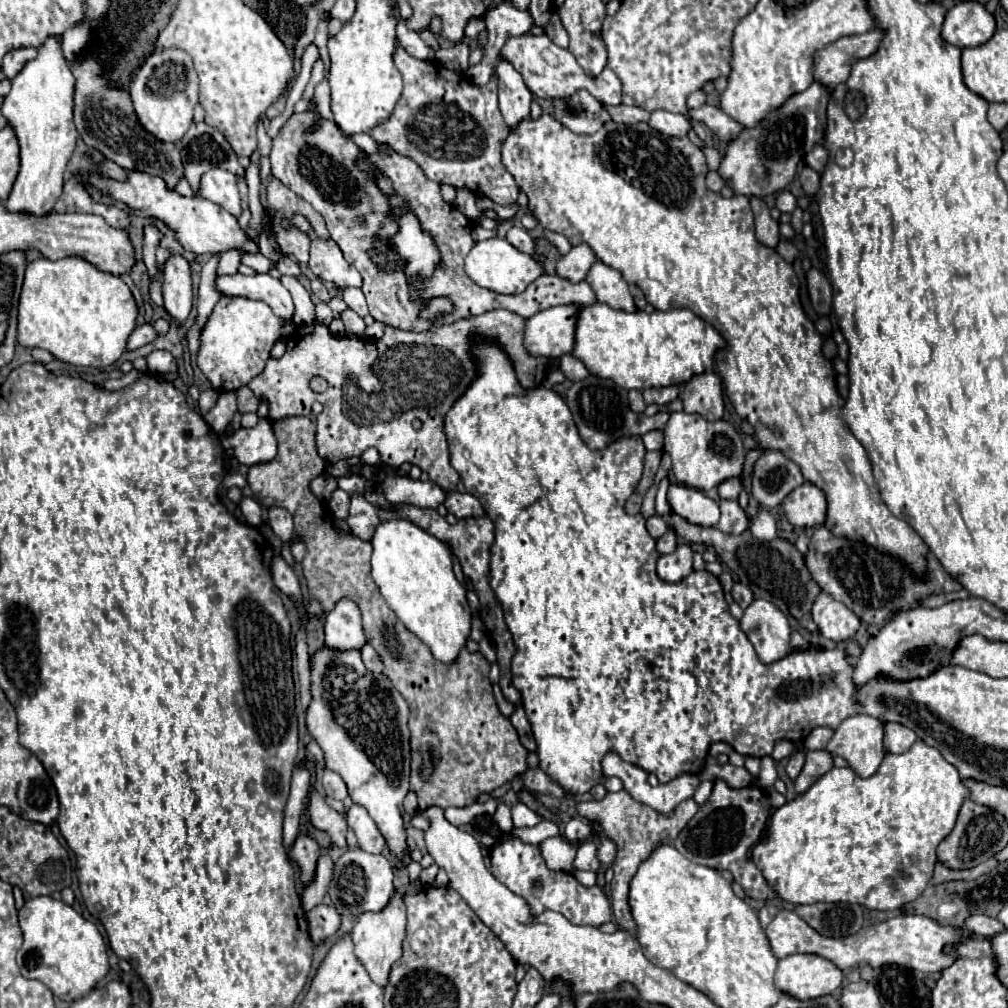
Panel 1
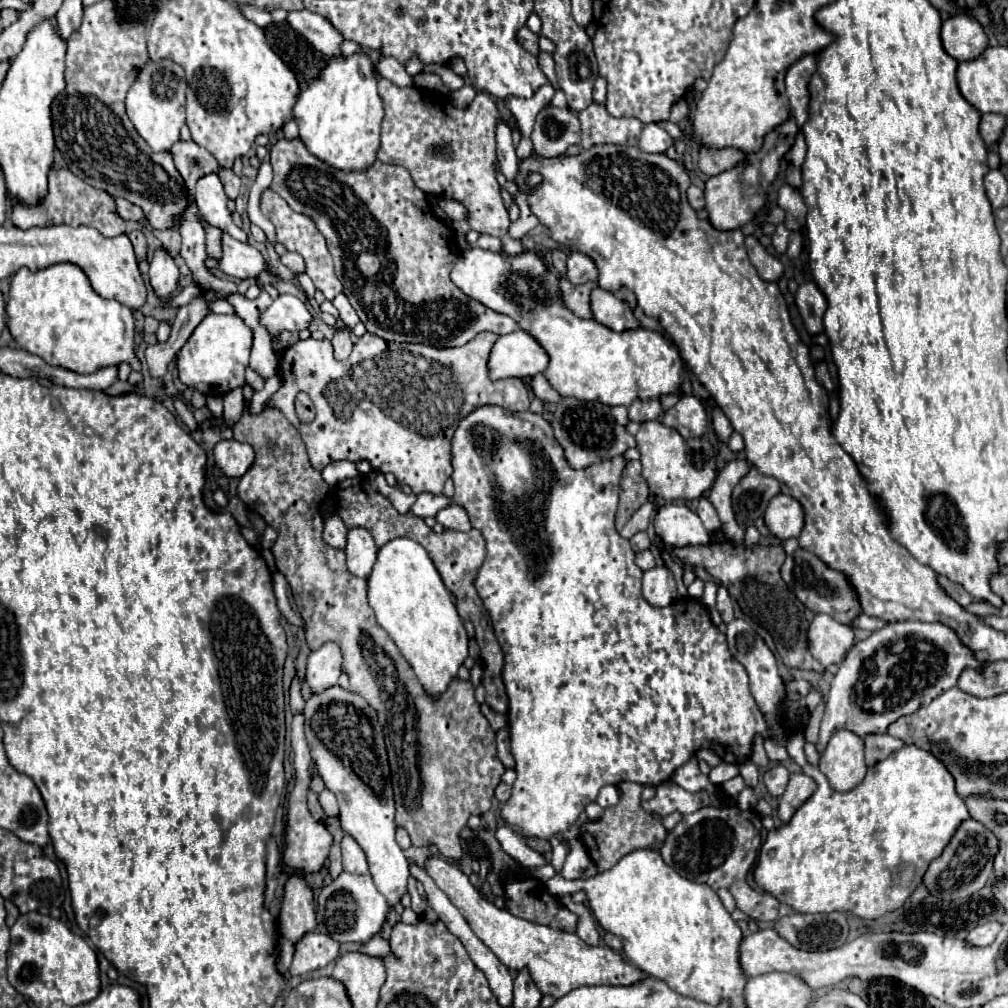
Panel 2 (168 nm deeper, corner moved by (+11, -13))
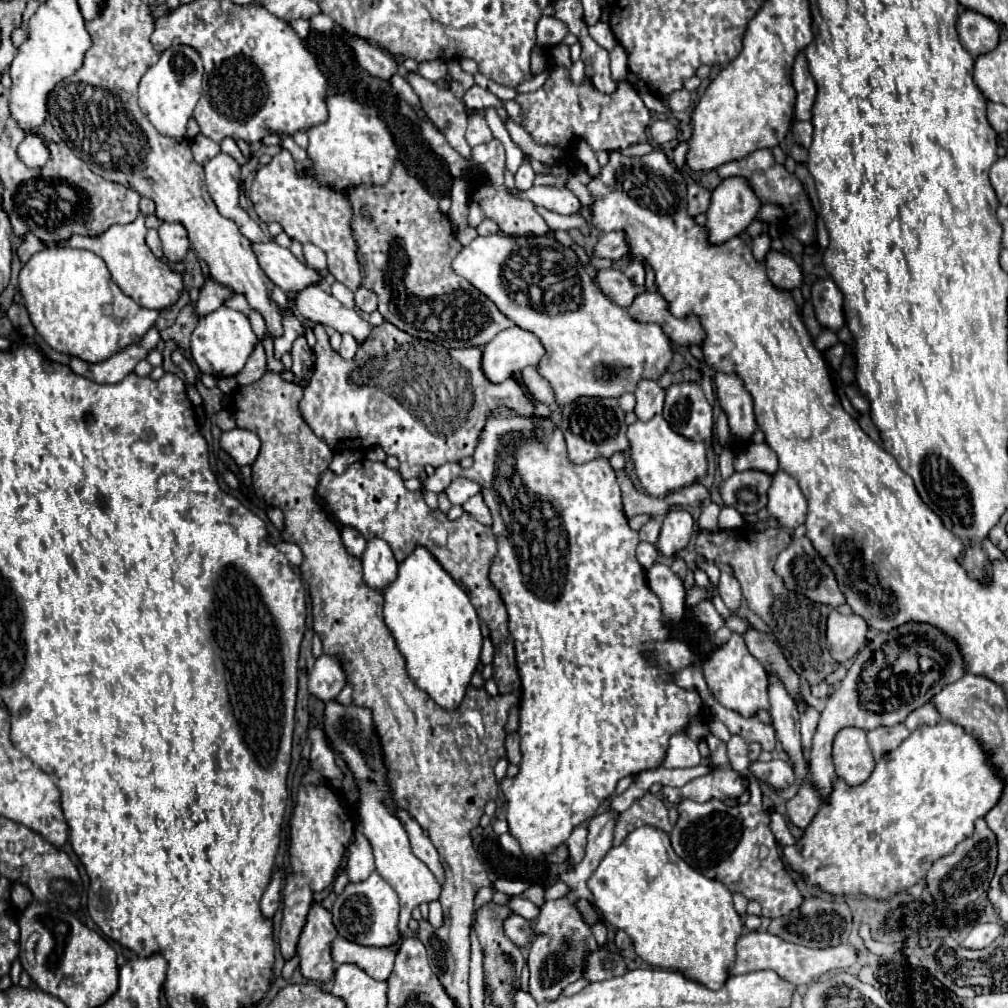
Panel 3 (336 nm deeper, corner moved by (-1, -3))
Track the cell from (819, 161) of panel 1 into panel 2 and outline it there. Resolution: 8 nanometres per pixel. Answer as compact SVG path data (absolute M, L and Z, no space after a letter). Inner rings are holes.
M800 133L800 135L796 137L794 147L786 153L786 161L790 161L796 169L802 169L804 157L806 157L806 143L804 143L804 137L802 137L802 133Z

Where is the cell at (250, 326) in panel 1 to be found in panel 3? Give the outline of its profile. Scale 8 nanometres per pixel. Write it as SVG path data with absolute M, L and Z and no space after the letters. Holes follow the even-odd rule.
M222 305L216 311L200 317L192 333L192 357L202 373L216 377L232 377L246 365L246 359L252 353L256 341L258 339L250 327L250 321L240 311Z

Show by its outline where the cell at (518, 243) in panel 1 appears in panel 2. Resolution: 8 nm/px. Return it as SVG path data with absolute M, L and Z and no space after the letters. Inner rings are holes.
M480 235L480 239L476 241L476 245L480 249L488 249L488 251L496 251L496 253L502 253L502 243L500 239L492 237L492 235Z

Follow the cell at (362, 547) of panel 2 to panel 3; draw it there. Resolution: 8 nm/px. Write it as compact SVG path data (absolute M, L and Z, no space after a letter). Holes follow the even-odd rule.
M370 539L366 545L366 553L362 557L364 565L364 581L368 587L376 591L384 591L394 579L398 563L392 555L392 549L382 539Z

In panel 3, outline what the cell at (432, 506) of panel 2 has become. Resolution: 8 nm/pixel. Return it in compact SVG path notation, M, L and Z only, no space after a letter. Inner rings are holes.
M458 477L456 481L452 481L452 485L444 491L450 499L452 505L462 505L466 503L472 495L476 495L480 491L480 485L472 479L466 479L466 477Z

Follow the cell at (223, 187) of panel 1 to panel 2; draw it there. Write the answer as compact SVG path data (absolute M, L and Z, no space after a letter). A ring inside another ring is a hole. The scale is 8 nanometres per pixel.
M206 175L196 183L196 205L200 209L200 215L206 223L212 227L218 227L226 233L230 233L238 241L246 241L246 233L234 225L232 215L226 207L226 193L218 179L218 175Z

